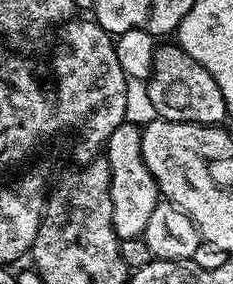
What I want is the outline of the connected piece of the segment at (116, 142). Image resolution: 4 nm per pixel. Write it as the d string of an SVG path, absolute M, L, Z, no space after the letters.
M134 121L123 122L113 130L113 136L109 136L105 147L105 157L111 169L111 199L113 200L113 228L119 239L142 238L145 232L145 224L149 224L149 216L153 216L153 208L161 200L159 185L155 177L149 172L149 168L143 159L141 152L141 140L143 139L140 127L133 124Z

